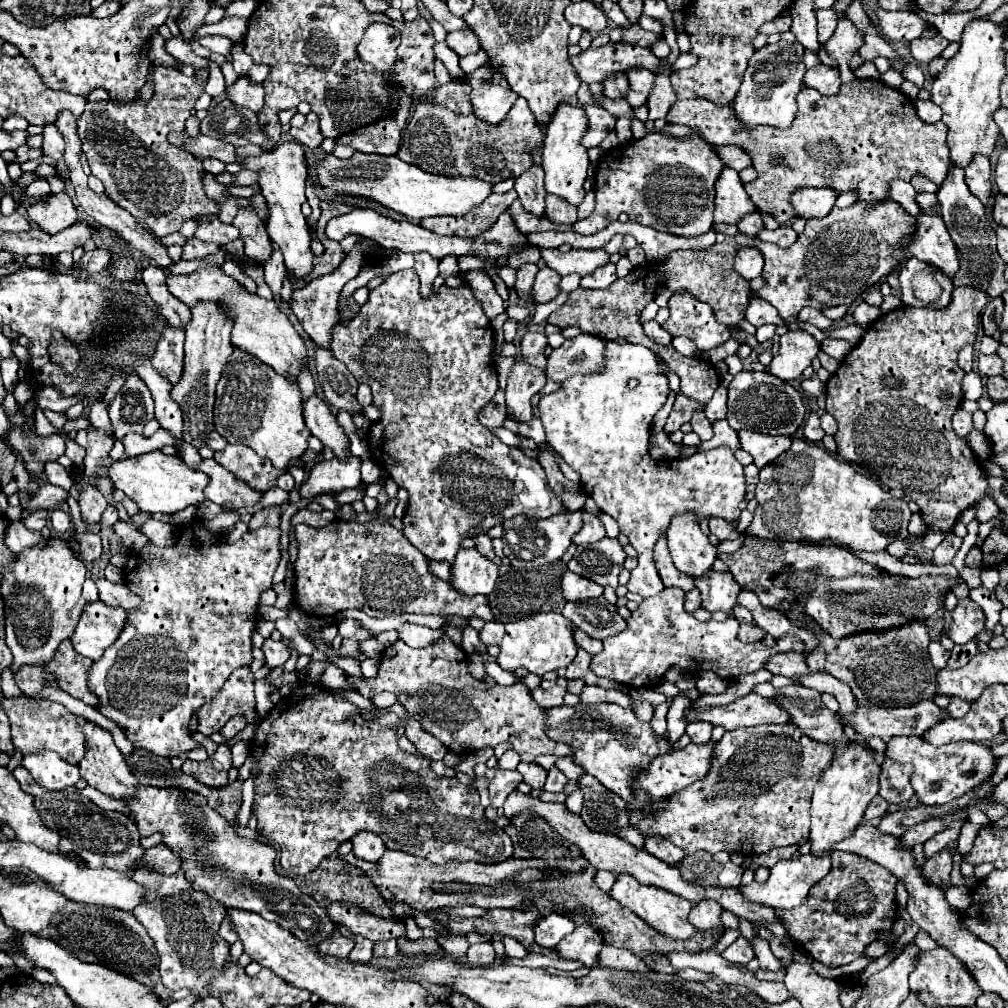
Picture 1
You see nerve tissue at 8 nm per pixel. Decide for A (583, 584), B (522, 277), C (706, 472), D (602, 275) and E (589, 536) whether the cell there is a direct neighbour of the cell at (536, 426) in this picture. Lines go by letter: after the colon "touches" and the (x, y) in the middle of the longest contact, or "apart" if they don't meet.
A: apart
B: apart
C: touches (543, 428)
D: apart
E: apart

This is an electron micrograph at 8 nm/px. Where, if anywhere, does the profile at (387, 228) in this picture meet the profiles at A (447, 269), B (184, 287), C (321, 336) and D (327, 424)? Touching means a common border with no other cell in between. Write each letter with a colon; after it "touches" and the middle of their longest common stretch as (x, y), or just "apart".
A: touches (447, 255)
B: apart
C: touches (350, 234)
D: apart

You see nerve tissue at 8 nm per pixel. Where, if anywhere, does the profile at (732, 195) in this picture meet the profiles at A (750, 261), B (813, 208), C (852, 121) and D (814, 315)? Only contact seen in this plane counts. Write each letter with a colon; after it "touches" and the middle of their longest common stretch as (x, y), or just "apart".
A: apart
B: apart
C: touches (749, 196)
D: apart

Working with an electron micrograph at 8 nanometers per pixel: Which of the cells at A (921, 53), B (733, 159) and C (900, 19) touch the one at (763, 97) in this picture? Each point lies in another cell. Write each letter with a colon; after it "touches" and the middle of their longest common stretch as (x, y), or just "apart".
A: apart
B: apart
C: apart

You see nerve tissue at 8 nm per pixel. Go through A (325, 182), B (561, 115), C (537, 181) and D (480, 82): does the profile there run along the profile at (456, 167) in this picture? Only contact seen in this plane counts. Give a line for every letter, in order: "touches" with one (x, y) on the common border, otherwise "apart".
A: touches (442, 174)
B: touches (543, 137)
C: touches (524, 172)
D: touches (480, 118)

